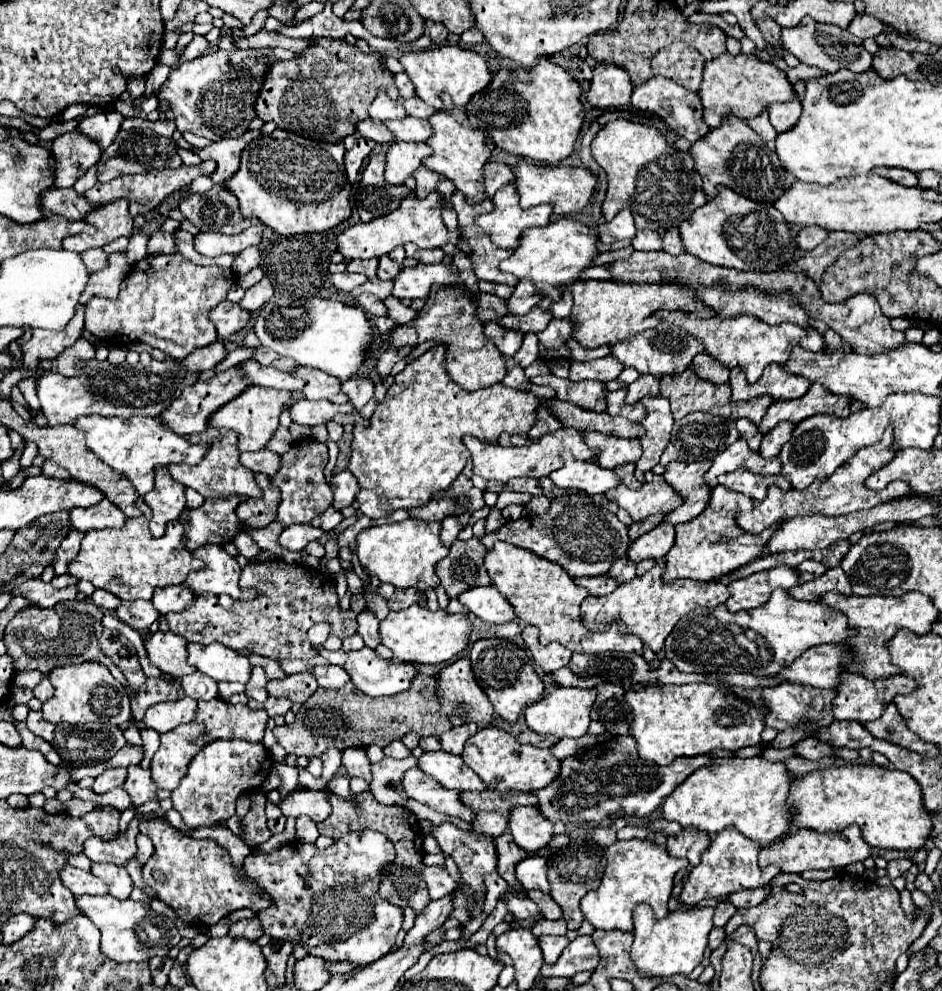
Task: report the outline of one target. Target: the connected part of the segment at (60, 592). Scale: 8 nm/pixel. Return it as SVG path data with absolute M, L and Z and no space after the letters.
M36 577L26 581L22 587L18 587L14 595L26 597L36 607L54 607L60 601L74 601L78 595L78 587L72 585L64 589L54 589L50 583L44 583L40 577Z

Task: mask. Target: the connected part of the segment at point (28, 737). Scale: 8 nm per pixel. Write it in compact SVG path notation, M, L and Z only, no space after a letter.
M16 723L16 729L18 729L18 733L22 735L22 745L24 745L26 749L36 749L36 751L40 751L52 765L60 765L58 753L56 753L44 739L40 739L40 737L36 737L32 731L28 731L26 723Z

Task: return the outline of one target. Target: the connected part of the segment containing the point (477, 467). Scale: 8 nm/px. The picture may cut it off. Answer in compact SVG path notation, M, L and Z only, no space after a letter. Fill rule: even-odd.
M572 427L558 429L554 433L544 435L538 441L532 441L530 445L522 445L522 447L516 447L516 445L502 447L498 443L484 443L484 441L472 437L472 435L466 435L464 443L468 445L468 451L472 455L474 473L484 477L484 479L498 479L498 481L508 481L512 477L534 477L534 479L540 479L544 475L550 475L552 469L558 469L562 465L560 463L560 453L564 449L572 451L572 455L576 459L584 459L584 461L590 461L590 459L594 459L598 455L598 449L590 449L586 445L584 431L572 429Z

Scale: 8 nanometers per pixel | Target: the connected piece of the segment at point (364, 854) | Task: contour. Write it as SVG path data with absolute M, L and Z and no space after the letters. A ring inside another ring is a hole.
M352 831L342 835L338 843L326 849L318 849L316 845L302 841L292 841L270 853L254 851L244 859L244 871L272 897L272 907L258 913L264 933L288 943L300 943L310 955L322 957L326 961L368 965L394 949L396 935L402 927L404 909L384 901L378 893L382 871L386 865L392 865L394 859L396 851L388 837L376 831Z

